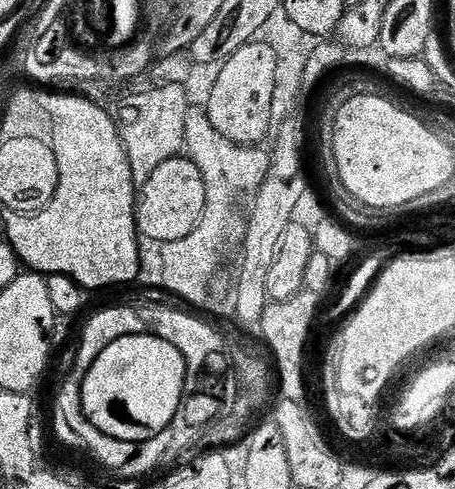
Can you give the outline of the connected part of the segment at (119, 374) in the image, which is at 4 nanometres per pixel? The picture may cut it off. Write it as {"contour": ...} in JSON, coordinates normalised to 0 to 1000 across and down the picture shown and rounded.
{"contour":[[[327,679],[297,689],[255,693],[218,732],[202,742],[182,777],[182,838],[191,855],[229,890],[242,890],[270,906],[310,906],[352,890],[365,875],[380,871],[382,851],[402,820],[407,800],[407,734],[396,718],[356,691]]]}

